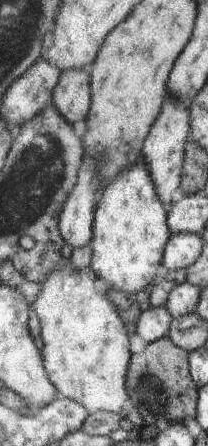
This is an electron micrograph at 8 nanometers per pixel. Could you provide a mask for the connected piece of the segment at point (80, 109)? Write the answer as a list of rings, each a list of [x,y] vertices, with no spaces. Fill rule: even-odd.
[[[91,69],[65,70],[60,85],[56,87],[54,104],[83,138],[93,105]]]

